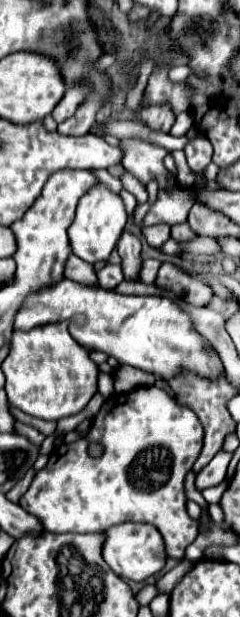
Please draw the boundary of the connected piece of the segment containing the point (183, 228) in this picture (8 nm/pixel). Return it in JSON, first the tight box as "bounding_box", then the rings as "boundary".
{"bounding_box":[172,223,194,241],"boundary":[[[180,223],[180,225],[174,225],[174,227],[172,227],[172,239],[176,239],[176,241],[186,241],[186,239],[190,239],[190,237],[194,237],[194,233],[192,233],[192,229],[188,227],[188,223]]]}

